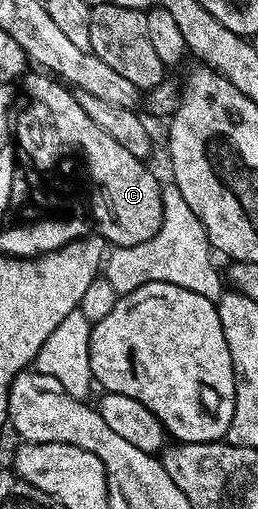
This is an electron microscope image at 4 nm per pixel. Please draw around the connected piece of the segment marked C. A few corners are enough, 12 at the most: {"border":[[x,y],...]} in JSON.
{"border":[[44,71],[24,77],[69,141],[89,153],[87,177],[109,189],[119,249],[147,243],[163,223],[162,182]]}

